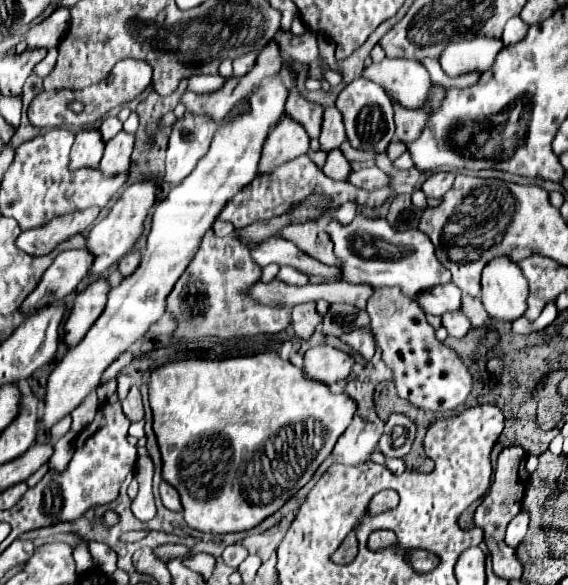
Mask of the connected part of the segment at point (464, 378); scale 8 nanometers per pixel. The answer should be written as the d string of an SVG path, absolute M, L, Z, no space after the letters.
M398 286L374 288L366 306L376 344L382 348L384 362L394 372L398 396L430 412L448 412L460 406L472 390L472 374L454 350L434 338L434 328L426 322L420 304L402 294Z

